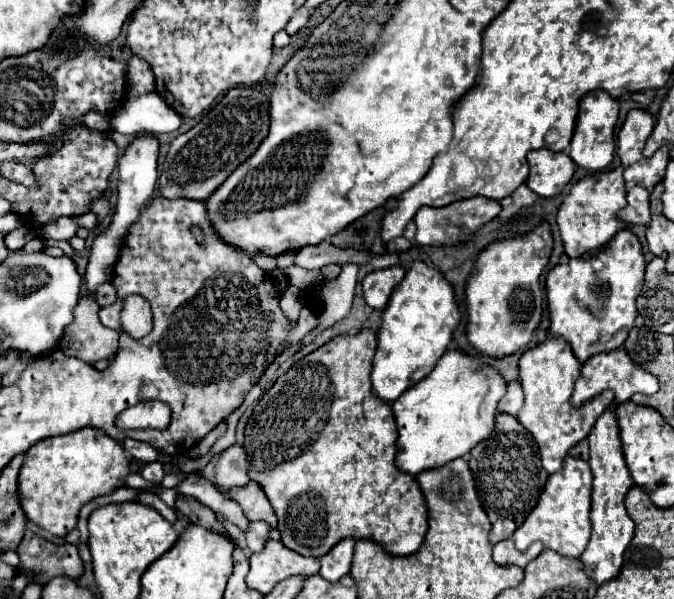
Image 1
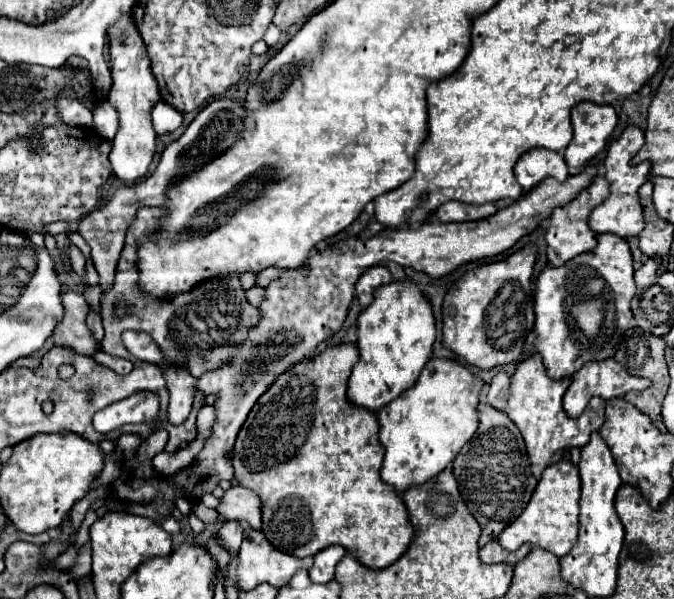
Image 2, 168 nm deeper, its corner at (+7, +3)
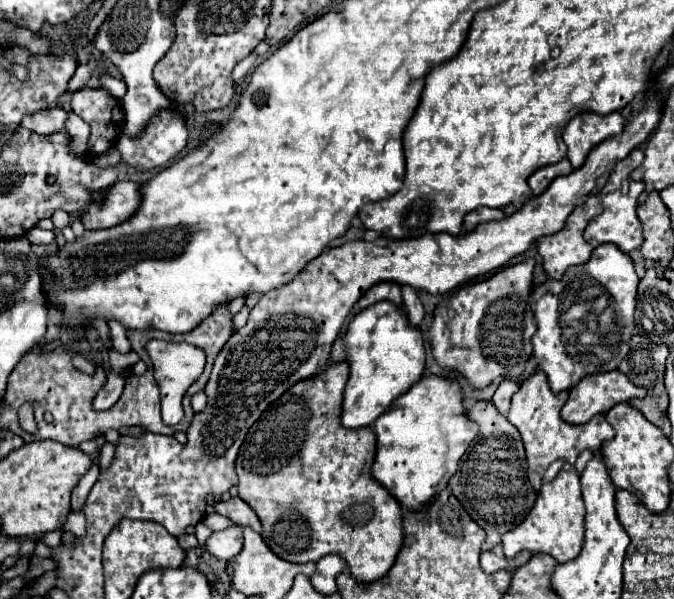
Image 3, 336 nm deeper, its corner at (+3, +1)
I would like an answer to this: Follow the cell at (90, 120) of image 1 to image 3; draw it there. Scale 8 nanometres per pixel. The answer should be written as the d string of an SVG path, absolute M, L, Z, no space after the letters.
M56 107L42 113L26 115L22 121L22 127L36 133L52 133L52 131L66 129L66 119L68 119L68 111L64 111L62 107Z

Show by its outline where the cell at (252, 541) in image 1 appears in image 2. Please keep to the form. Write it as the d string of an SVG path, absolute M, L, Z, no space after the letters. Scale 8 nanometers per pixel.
M226 521L220 531L218 531L218 537L222 541L222 547L232 555L236 555L240 551L240 543L242 543L242 537L244 537L244 529L236 523L236 521Z

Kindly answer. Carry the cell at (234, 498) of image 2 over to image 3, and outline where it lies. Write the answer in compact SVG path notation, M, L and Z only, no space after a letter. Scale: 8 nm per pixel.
M230 497L228 501L218 501L214 505L214 509L216 509L216 513L220 513L220 515L232 519L232 521L236 521L242 527L252 527L258 533L262 531L262 525L258 521L258 515L240 497Z

